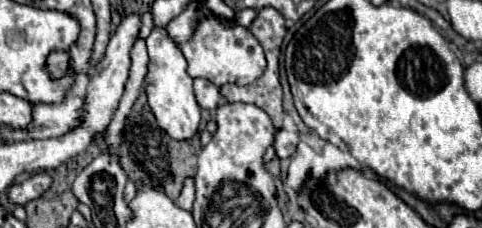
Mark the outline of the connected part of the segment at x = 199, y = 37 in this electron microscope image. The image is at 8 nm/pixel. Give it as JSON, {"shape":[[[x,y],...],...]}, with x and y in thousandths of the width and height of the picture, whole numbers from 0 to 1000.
{"shape":[[[434,75],[417,92],[417,110],[409,110],[409,145],[400,154],[400,180],[371,206],[392,276],[392,329],[434,346],[450,382],[471,364],[492,364],[492,373],[525,364],[533,338],[541,338],[554,285],[546,224],[537,224],[537,180],[512,127],[463,118],[450,75]]]}

